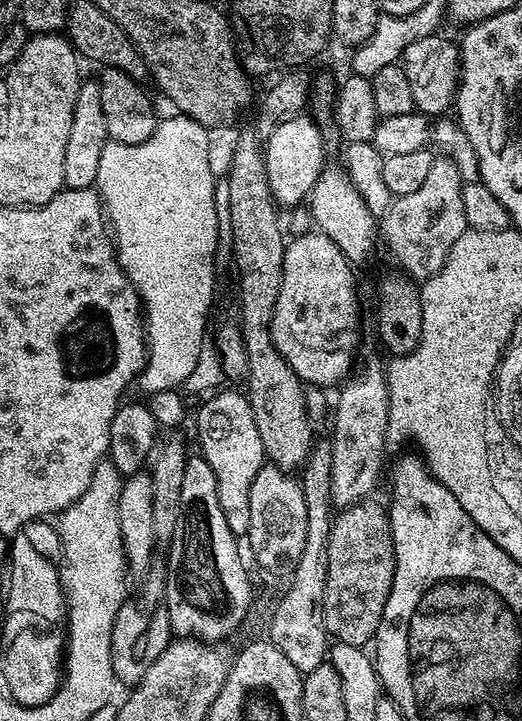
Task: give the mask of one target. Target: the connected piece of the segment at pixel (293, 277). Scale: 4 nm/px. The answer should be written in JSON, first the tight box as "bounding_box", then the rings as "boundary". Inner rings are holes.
{"bounding_box":[271,230,360,390],"boundary":[[[316,230],[313,233],[313,236],[296,236],[293,240],[291,237],[287,241],[284,250],[284,265],[282,266],[282,286],[278,290],[278,302],[271,323],[272,337],[274,338],[274,346],[278,346],[282,358],[286,358],[286,362],[294,370],[294,374],[298,374],[298,378],[304,381],[305,385],[315,385],[317,388],[328,390],[331,384],[337,383],[336,385],[339,385],[347,380],[353,371],[352,363],[356,360],[356,347],[360,344],[360,296],[356,293],[356,276],[352,273],[354,271],[353,265],[342,254],[342,250],[323,232]]]}

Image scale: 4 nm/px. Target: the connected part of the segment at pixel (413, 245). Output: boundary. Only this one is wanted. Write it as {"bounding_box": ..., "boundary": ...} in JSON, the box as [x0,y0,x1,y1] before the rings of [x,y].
{"bounding_box":[378,158,469,282],"boundary":[[[451,158],[433,159],[430,166],[430,174],[422,182],[422,187],[412,191],[405,196],[397,196],[392,205],[384,213],[378,224],[378,232],[382,237],[382,244],[388,247],[390,255],[396,259],[396,264],[401,273],[407,274],[413,281],[423,282],[434,275],[446,262],[454,242],[462,233],[469,231],[466,222],[466,214],[462,210],[462,190],[466,181],[460,176],[459,167],[456,161]]]}

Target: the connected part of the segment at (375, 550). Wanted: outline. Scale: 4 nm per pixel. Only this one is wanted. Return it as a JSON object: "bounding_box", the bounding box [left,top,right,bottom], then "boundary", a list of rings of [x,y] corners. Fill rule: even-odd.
{"bounding_box":[324,498,394,648],"boundary":[[[365,498],[343,509],[333,519],[328,549],[326,550],[326,590],[324,591],[324,629],[333,641],[364,648],[375,637],[382,622],[382,610],[386,610],[386,598],[394,586],[394,538],[388,509],[376,498]]]}

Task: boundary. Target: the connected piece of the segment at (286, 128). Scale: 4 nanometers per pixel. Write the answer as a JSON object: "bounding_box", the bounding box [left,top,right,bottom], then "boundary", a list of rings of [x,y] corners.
{"bounding_box":[264,114,324,209],"boundary":[[[301,114],[290,118],[290,122],[282,122],[278,130],[274,130],[266,138],[264,149],[264,165],[266,178],[270,182],[272,198],[281,209],[292,208],[309,199],[312,187],[324,173],[324,138],[320,128],[308,117]]]}

